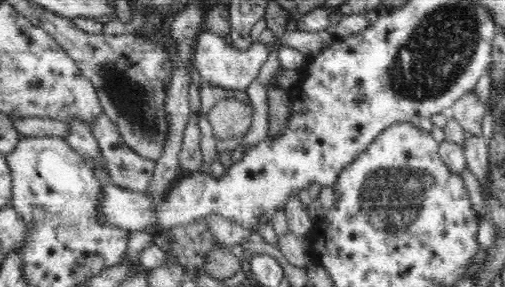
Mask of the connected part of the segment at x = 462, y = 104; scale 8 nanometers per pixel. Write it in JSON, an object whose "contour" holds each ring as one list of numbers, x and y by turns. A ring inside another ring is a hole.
{"contour":[[475,90,459,97,459,100,445,112,448,117,456,118,456,122,462,126,464,133,470,132,478,136,482,136,481,122,486,113,488,111,484,102,480,102]]}

